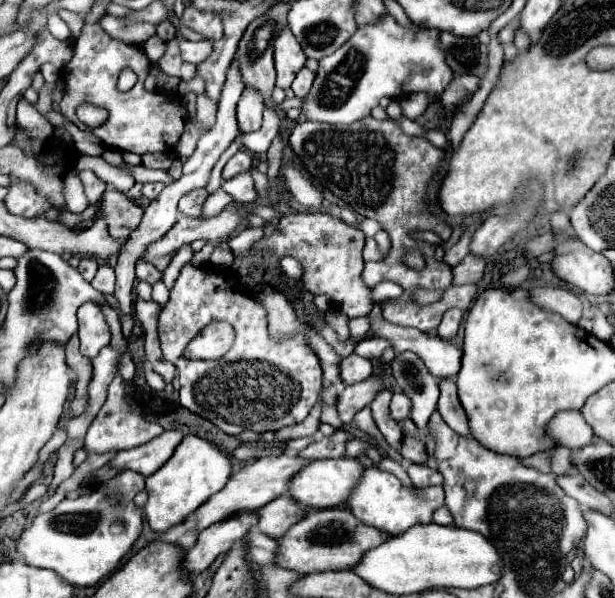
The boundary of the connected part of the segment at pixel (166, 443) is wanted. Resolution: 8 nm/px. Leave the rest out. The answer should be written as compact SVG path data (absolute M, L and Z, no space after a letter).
M163 431L161 437L157 437L155 441L149 441L147 445L119 451L111 461L111 465L117 469L131 469L141 473L143 477L149 477L159 467L163 467L163 463L173 455L181 439L183 439L181 431Z

